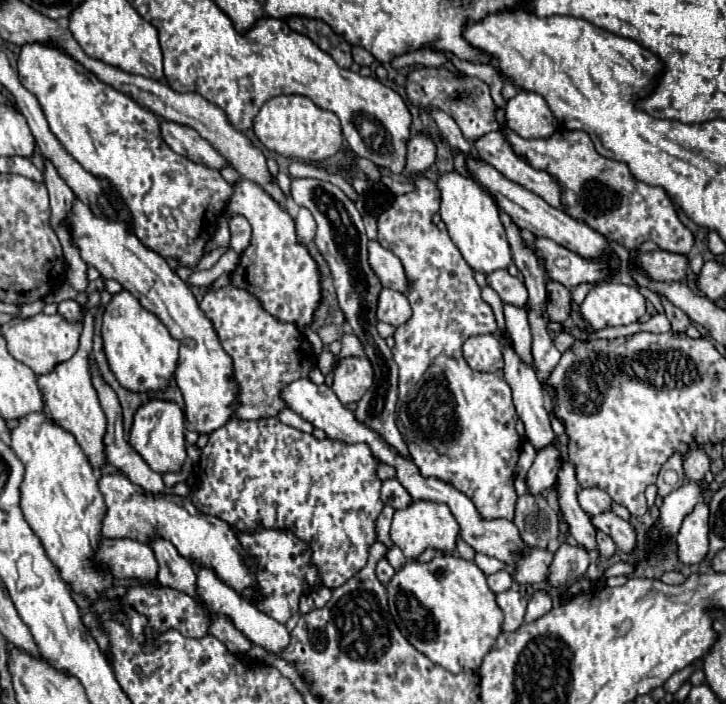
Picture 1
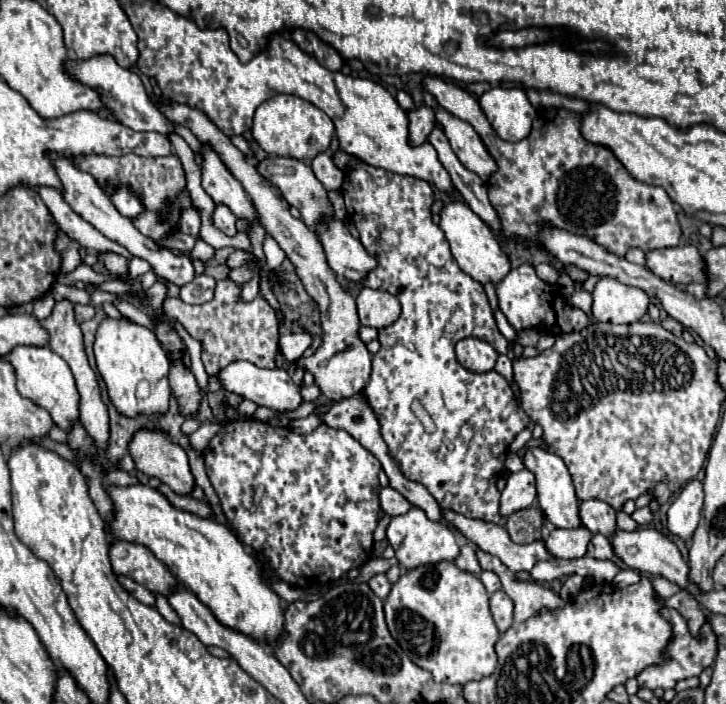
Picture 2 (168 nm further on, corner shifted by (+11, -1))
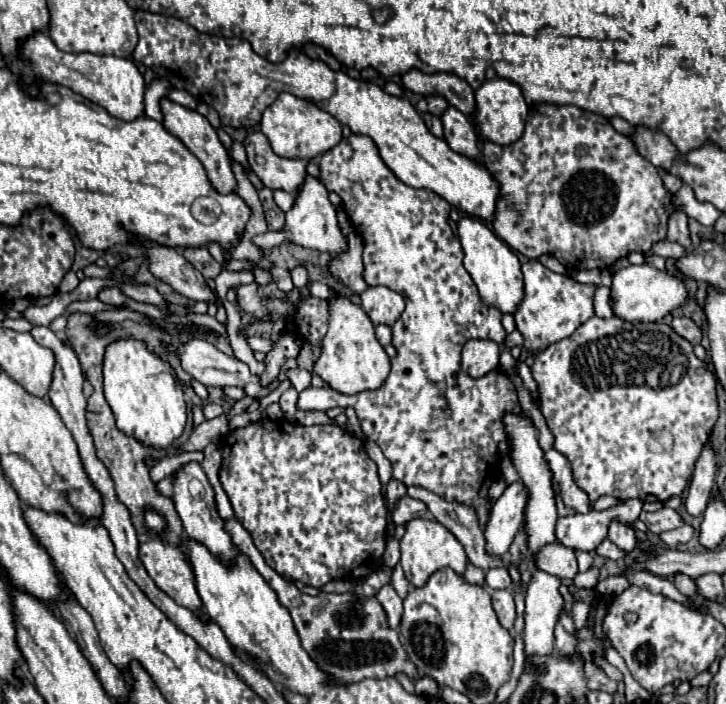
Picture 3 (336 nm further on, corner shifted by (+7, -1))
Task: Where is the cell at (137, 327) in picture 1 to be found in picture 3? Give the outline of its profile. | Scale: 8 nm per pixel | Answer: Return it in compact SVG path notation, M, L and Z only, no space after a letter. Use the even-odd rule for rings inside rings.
M122 338L106 346L104 394L116 416L116 426L148 446L166 448L184 430L186 402L176 372L166 360L150 352L142 340Z

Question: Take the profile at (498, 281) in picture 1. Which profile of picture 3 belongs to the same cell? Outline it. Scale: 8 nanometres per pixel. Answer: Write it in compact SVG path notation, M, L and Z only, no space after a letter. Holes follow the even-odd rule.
M528 260L526 264L522 264L522 274L524 274L524 298L514 310L514 320L516 328L524 336L524 346L532 350L532 354L538 354L550 344L572 336L578 326L582 326L586 320L594 316L592 308L594 286L578 284L564 274L556 274L542 266L538 260Z

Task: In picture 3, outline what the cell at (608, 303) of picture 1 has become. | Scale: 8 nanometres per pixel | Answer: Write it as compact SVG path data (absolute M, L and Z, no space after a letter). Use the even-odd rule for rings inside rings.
M650 264L640 266L628 266L618 270L612 276L612 288L610 288L610 306L614 316L628 320L628 322L656 322L662 320L670 310L678 308L686 302L688 290L678 278L668 276L666 272L658 272Z

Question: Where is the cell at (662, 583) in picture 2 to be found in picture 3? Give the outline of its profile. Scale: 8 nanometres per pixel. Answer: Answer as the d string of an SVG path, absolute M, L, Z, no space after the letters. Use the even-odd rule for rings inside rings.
M676 574L676 576L674 576L674 584L676 584L676 588L678 588L684 596L690 596L690 598L696 596L696 586L694 586L694 582L692 582L688 576Z

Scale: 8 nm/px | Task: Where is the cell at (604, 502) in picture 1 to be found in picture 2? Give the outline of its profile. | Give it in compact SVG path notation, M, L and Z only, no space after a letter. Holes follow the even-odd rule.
M600 500L580 502L580 518L592 534L600 532L604 536L614 536L616 532L616 510Z

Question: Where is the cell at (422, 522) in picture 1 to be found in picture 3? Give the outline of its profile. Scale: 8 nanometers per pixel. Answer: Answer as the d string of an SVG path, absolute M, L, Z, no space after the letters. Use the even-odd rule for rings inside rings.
M416 518L406 524L406 534L400 540L400 564L404 568L404 574L412 586L422 586L430 574L434 574L440 568L450 566L456 574L462 574L466 568L466 552L462 544L454 538L450 530L446 530L440 522L436 520L426 520L426 518Z

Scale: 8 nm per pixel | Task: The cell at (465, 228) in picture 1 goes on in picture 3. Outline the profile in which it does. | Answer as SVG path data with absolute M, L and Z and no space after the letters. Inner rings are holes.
M462 216L458 220L458 238L464 250L464 268L472 276L474 284L478 286L478 292L482 300L500 312L514 312L518 302L524 296L524 282L522 282L522 272L520 272L520 260L518 256L510 250L508 244L504 244L496 234L478 218L474 216Z

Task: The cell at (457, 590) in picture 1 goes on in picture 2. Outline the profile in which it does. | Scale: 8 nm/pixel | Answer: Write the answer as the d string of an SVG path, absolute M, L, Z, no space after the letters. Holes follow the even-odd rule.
M440 562L408 570L384 602L392 638L408 658L428 670L436 682L468 684L490 676L496 668L494 646L500 632L488 608L488 594L478 576L462 572L454 562Z

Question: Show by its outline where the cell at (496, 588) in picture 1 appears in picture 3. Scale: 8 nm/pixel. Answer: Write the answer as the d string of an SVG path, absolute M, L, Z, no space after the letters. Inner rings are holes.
M492 568L486 574L486 586L492 590L510 590L512 588L510 574L504 568Z

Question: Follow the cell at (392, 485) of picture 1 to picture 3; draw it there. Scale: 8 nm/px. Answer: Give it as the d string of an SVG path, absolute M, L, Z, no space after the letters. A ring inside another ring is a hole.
M402 496L402 498L396 502L394 512L392 512L394 524L406 524L408 520L418 518L418 516L428 516L428 508L426 508L424 502L414 500L414 498L410 498L410 496Z

